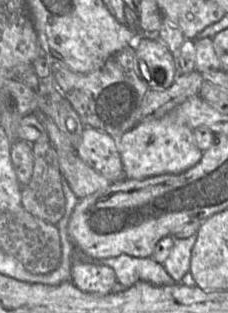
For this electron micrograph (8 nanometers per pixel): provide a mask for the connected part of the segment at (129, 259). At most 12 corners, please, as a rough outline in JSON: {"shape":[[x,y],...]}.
{"shape":[[152,257],[101,258],[126,288],[138,281],[177,283]]}

